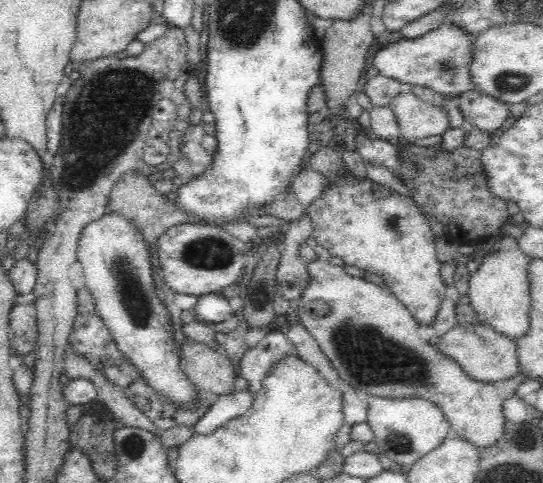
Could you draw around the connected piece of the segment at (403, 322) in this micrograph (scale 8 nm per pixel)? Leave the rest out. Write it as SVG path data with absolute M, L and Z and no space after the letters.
M319 257L307 263L309 279L300 293L299 305L291 312L293 322L302 325L316 340L320 350L328 357L338 376L351 388L365 388L368 397L423 398L433 402L444 413L451 424L451 435L471 442L480 449L496 446L504 436L504 400L516 394L518 384L526 380L523 374L516 374L498 382L472 380L453 360L442 356L436 346L418 337L418 323L408 307L388 286L375 284L360 277L348 275L342 267Z

